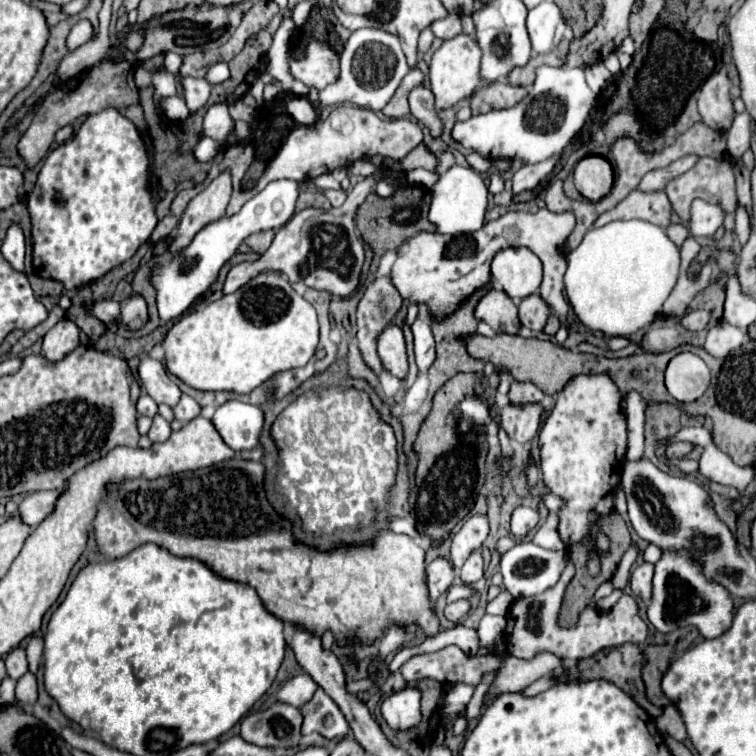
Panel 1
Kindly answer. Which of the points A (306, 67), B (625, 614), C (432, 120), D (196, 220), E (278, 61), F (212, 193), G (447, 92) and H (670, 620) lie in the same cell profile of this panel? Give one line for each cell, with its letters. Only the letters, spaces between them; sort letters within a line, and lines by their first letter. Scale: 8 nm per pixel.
A
B
C
D F
E
G
H

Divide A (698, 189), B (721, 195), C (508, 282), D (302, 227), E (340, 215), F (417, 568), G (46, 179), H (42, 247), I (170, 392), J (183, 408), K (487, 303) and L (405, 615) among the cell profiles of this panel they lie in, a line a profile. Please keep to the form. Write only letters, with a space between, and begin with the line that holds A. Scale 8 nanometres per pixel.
A B
C
D E
F L
G H
I
J
K

